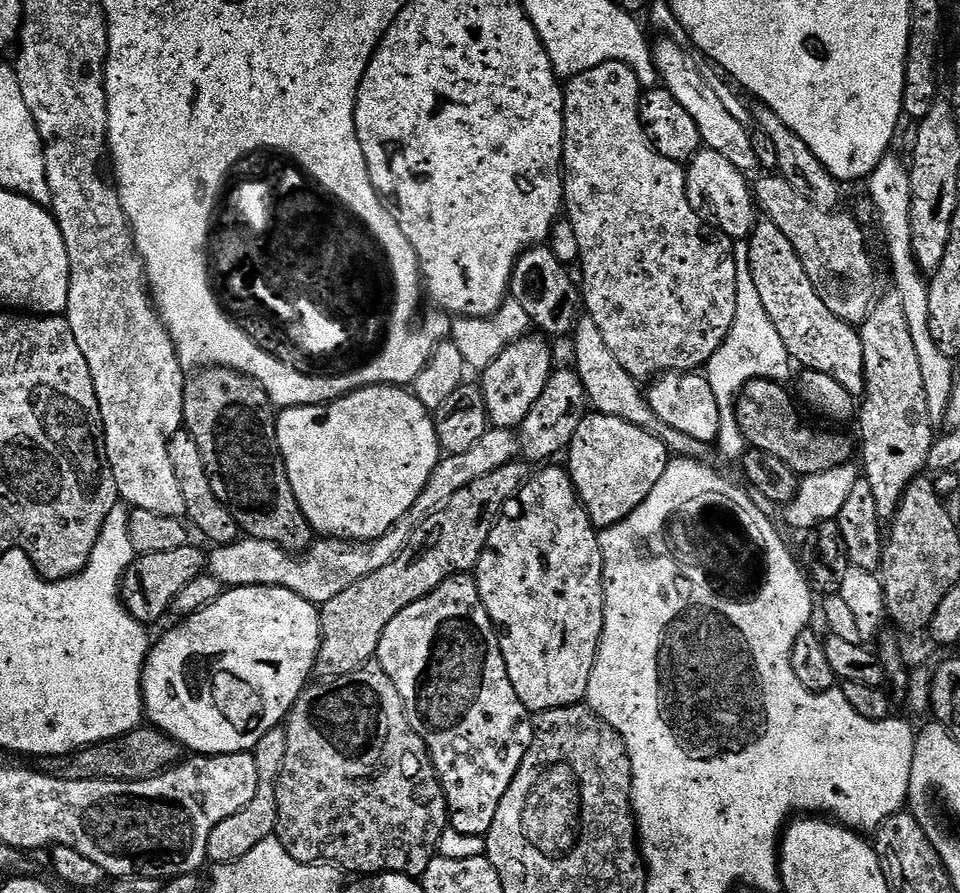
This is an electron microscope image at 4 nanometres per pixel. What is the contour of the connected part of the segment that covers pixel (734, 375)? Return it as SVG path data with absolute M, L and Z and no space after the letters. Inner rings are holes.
M747 243L735 245L736 257L736 313L730 326L730 334L718 346L718 350L708 359L706 375L710 382L710 390L714 390L714 398L718 398L720 407L720 439L718 448L726 457L743 457L746 452L744 434L736 421L736 401L751 380L787 381L787 376L794 369L794 361L786 350L786 345L774 330L774 322L770 322L770 314L766 314L766 306L762 306L762 298L754 286L754 278L750 274L750 254Z

